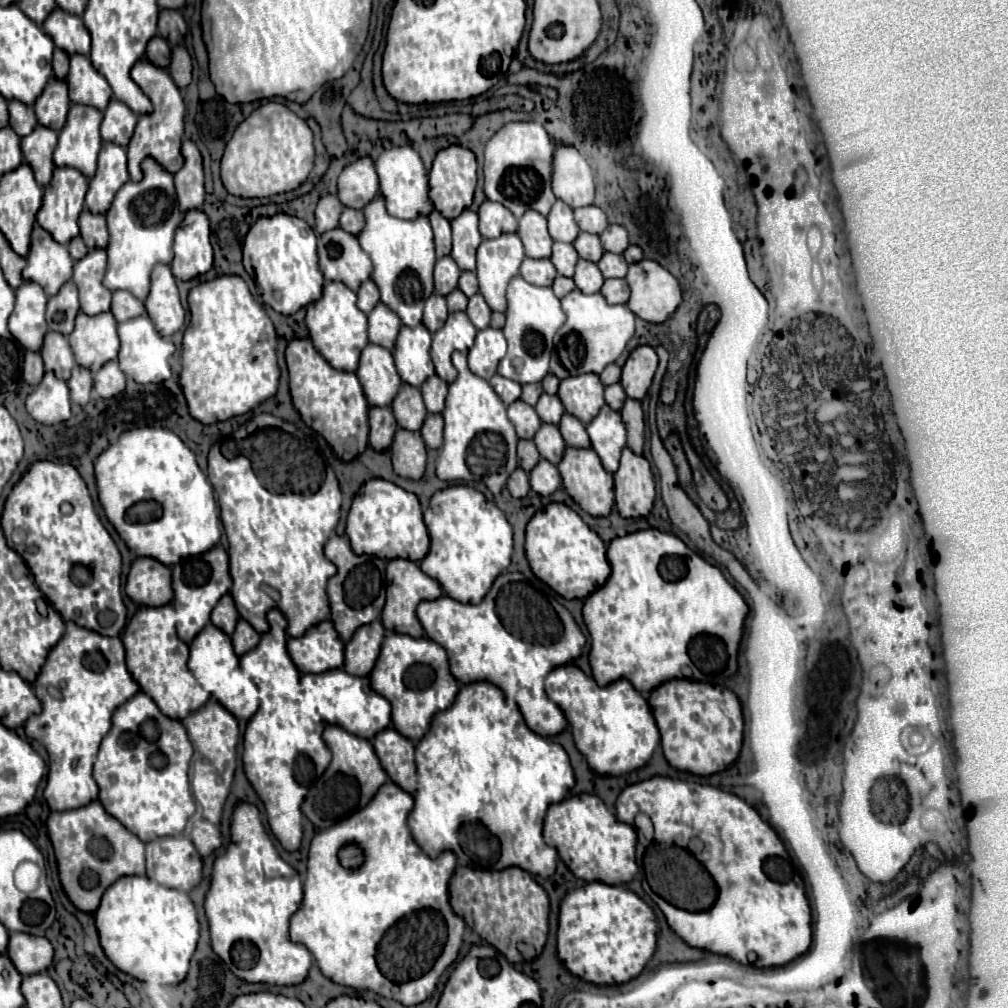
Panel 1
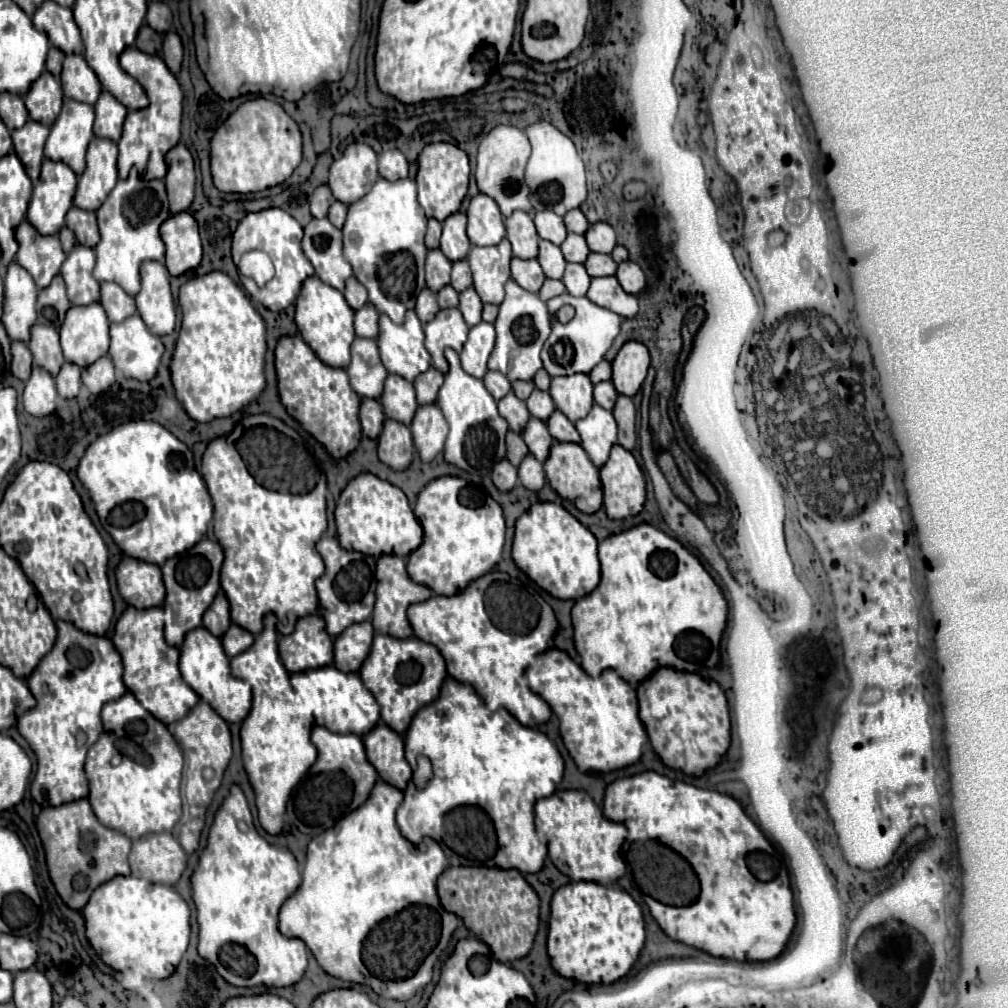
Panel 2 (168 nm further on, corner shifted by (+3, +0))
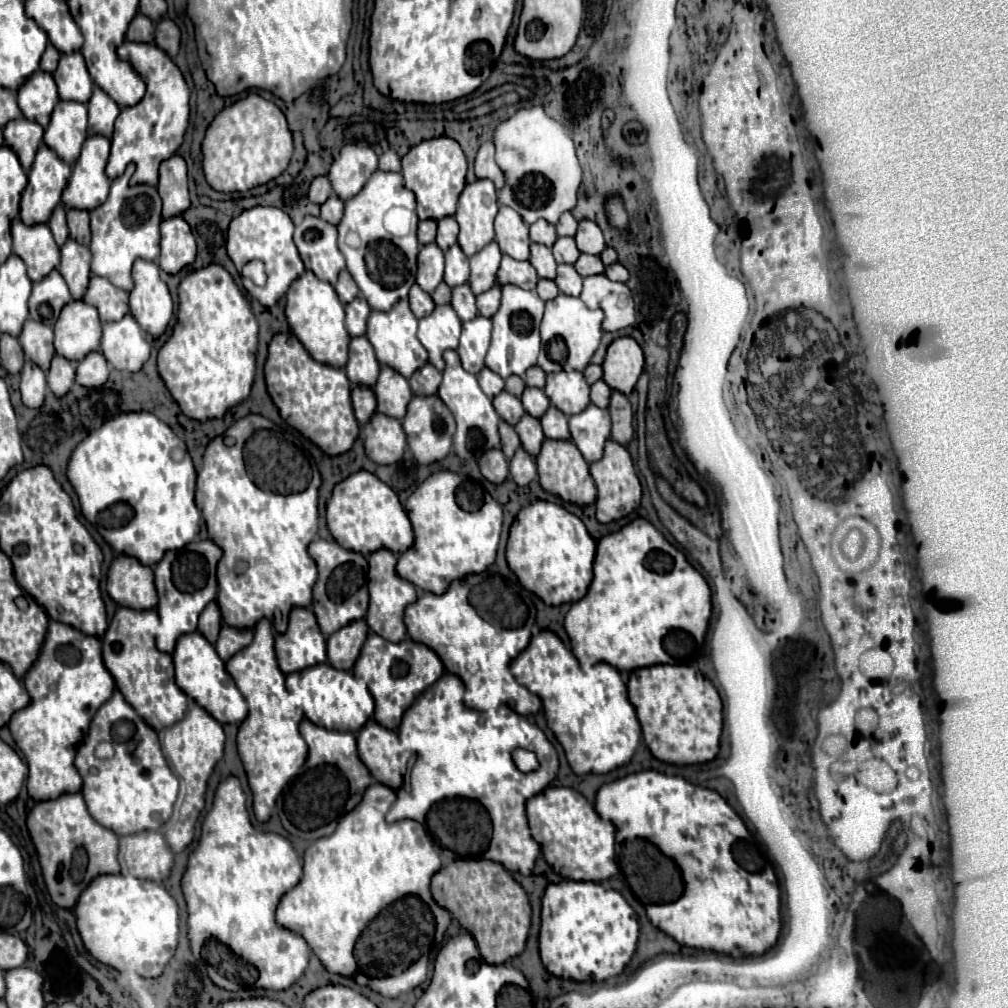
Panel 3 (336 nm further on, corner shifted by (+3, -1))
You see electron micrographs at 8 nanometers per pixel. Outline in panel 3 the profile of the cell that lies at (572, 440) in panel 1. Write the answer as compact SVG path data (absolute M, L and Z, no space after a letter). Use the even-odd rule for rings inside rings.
M551 405L539 421L543 425L545 437L549 437L549 439L571 439L571 433L567 427L567 417L557 407Z

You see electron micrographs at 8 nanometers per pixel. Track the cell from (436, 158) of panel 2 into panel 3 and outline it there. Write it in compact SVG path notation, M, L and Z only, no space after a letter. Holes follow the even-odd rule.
M437 137L419 143L413 147L403 159L403 177L407 189L411 189L417 197L419 205L419 219L443 219L447 215L455 215L457 199L461 191L465 189L465 171L467 171L467 159L461 151L459 143L449 137Z

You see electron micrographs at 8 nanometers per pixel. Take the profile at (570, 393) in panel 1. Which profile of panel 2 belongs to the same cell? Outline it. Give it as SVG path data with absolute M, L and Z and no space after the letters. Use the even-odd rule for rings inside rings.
M587 374L551 378L549 394L557 410L561 410L571 422L587 416L593 406L593 384Z

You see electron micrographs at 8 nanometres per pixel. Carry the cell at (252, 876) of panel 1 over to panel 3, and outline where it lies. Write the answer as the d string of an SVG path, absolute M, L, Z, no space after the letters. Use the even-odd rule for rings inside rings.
M229 777L225 779L219 787L217 787L217 793L215 793L215 801L213 801L213 809L207 813L205 821L203 821L203 831L201 831L201 839L199 839L199 845L195 851L191 851L189 855L189 863L187 863L187 871L183 875L183 895L185 895L185 901L187 901L187 911L189 911L189 941L191 941L191 951L195 955L197 961L201 961L207 969L207 975L211 977L211 981L223 989L229 989L229 991L239 991L239 989L245 989L245 987L251 987L251 989L275 989L275 991L281 991L281 989L287 989L291 987L301 975L303 971L307 969L307 963L309 963L309 945L305 939L301 939L301 935L295 935L287 929L283 929L281 925L277 925L275 921L275 909L281 901L281 897L293 889L301 879L301 861L293 849L293 845L277 835L277 833L259 833L253 829L251 825L251 819L249 819L249 813L247 813L247 805L245 805L245 793L241 789L241 783L237 777Z

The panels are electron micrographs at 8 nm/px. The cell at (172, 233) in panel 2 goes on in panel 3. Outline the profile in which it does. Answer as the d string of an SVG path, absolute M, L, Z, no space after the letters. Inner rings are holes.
M181 215L161 221L161 269L175 275L185 265L191 265L195 261L195 255L197 243L189 223Z

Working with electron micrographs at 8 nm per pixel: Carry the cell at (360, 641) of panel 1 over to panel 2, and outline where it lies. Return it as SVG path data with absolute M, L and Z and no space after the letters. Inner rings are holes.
M369 620L351 624L347 630L343 630L335 638L333 666L339 668L341 672L359 672L359 668L371 648L373 636L375 636L375 630Z

